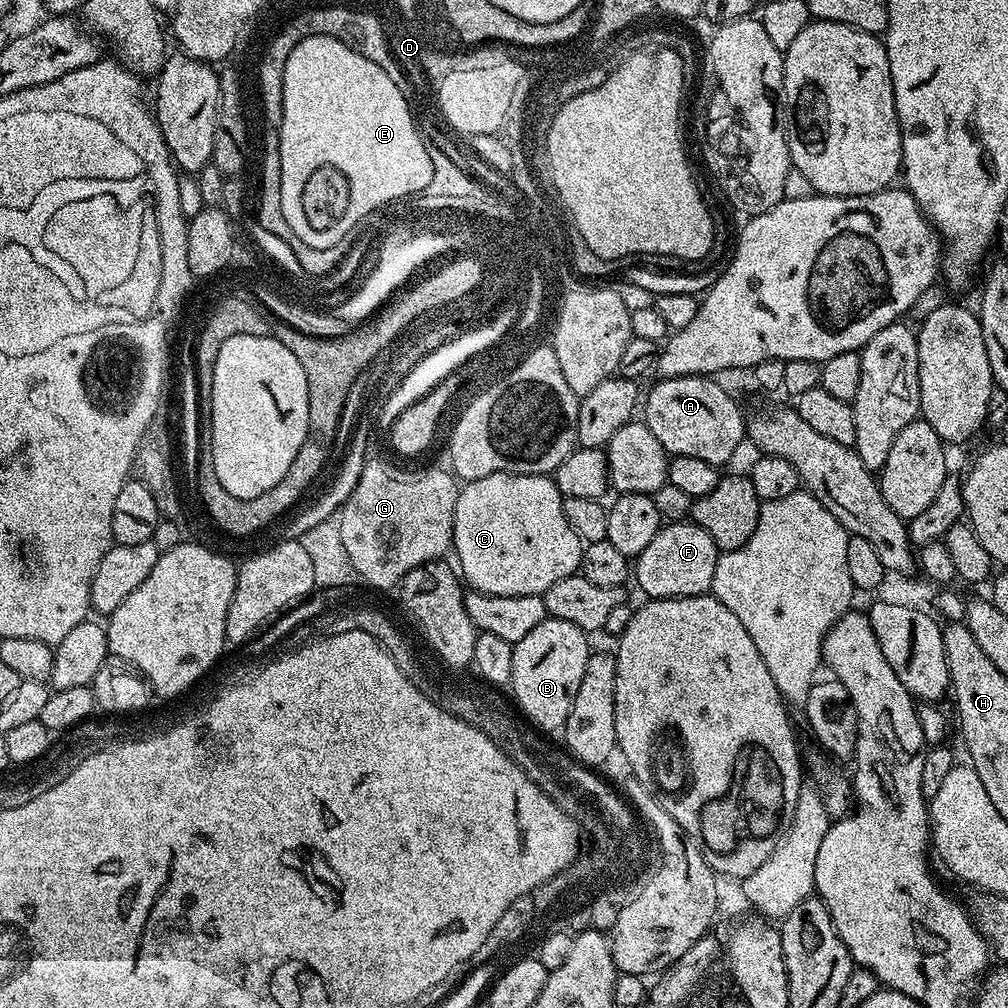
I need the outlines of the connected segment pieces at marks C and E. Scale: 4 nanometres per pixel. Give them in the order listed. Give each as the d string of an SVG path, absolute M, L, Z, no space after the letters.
M495 472L486 478L467 481L461 487L456 509L454 510L452 548L454 549L454 556L456 552L457 561L455 560L455 563L458 565L458 572L462 577L463 583L469 589L485 592L488 596L543 596L546 590L550 590L550 586L554 586L554 582L562 582L562 578L577 575L580 559L584 553L584 544L578 538L578 534L574 534L570 522L566 522L564 497L561 496L555 479L548 474L542 476L521 476L518 472Z
M314 36L306 37L298 42L294 50L288 53L284 72L284 81L281 86L282 92L282 122L280 126L281 148L281 200L282 212L290 224L290 229L307 246L326 248L340 243L343 235L353 231L352 227L359 222L360 216L388 204L391 200L400 200L403 196L420 194L420 184L428 184L428 156L424 156L424 148L420 140L416 140L416 131L412 124L408 124L408 112L404 112L404 100L396 96L396 88L392 88L388 76L368 64L368 60L360 60L354 47L345 42L339 36Z

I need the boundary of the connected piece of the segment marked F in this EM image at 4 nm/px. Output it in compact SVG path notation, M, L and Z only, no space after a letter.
M668 522L661 527L658 534L654 534L650 546L642 550L642 554L634 560L634 584L645 592L645 597L654 600L673 600L679 596L703 596L711 593L716 569L718 549L714 538L706 534L696 524L691 522Z

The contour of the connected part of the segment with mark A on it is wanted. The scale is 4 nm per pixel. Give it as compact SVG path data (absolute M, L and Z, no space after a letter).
M669 376L657 381L649 392L647 389L642 400L642 422L650 430L650 434L654 434L654 438L662 442L669 457L702 458L702 462L724 466L739 450L740 443L745 443L746 440L746 416L740 413L735 398L722 385L715 384L712 376Z

